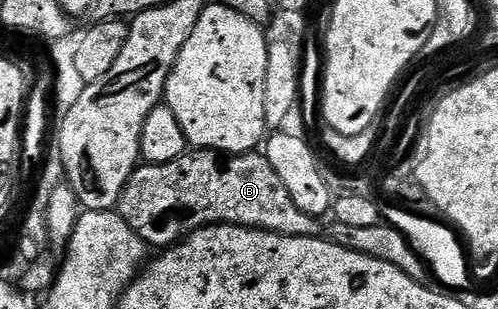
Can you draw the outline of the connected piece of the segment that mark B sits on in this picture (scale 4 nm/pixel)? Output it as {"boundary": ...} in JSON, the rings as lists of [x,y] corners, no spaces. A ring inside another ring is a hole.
{"boundary":[[[189,149],[175,161],[167,161],[163,165],[151,163],[138,166],[121,195],[119,214],[146,245],[156,249],[172,247],[201,227],[219,227],[223,223],[236,227],[255,227],[259,231],[270,231],[287,237],[317,237],[322,234],[322,220],[318,216],[303,213],[303,209],[291,201],[287,185],[279,181],[279,173],[271,169],[261,153],[226,155],[220,151]]]}

